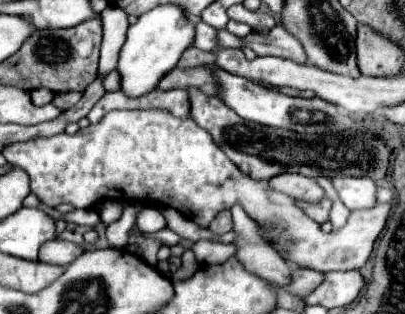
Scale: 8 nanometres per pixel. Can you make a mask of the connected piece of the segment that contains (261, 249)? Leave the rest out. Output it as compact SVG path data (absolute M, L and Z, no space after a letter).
M231 207L233 213L233 233L237 247L235 259L247 267L249 273L255 273L257 277L275 283L285 285L289 281L291 269L289 265L279 257L279 253L263 239L259 233L259 227L241 207Z

